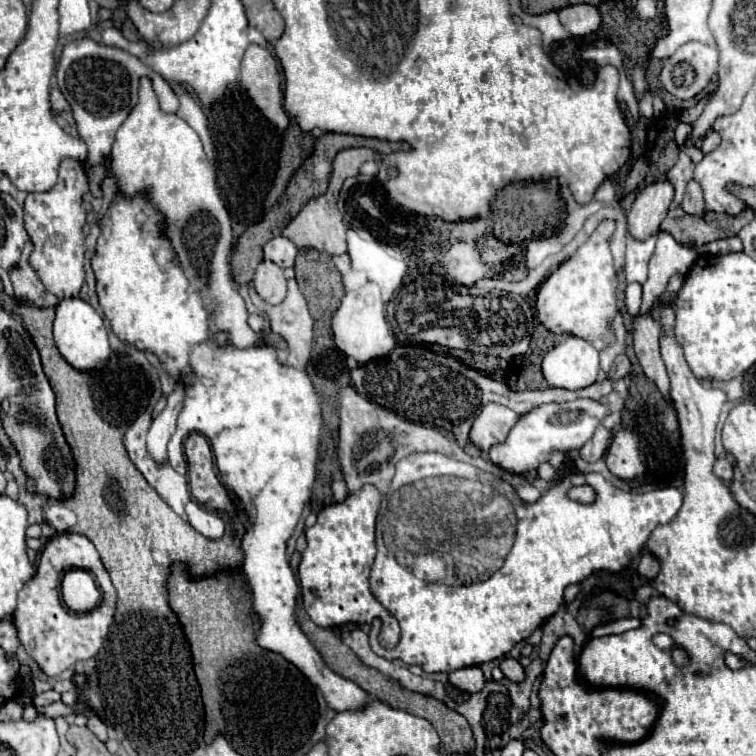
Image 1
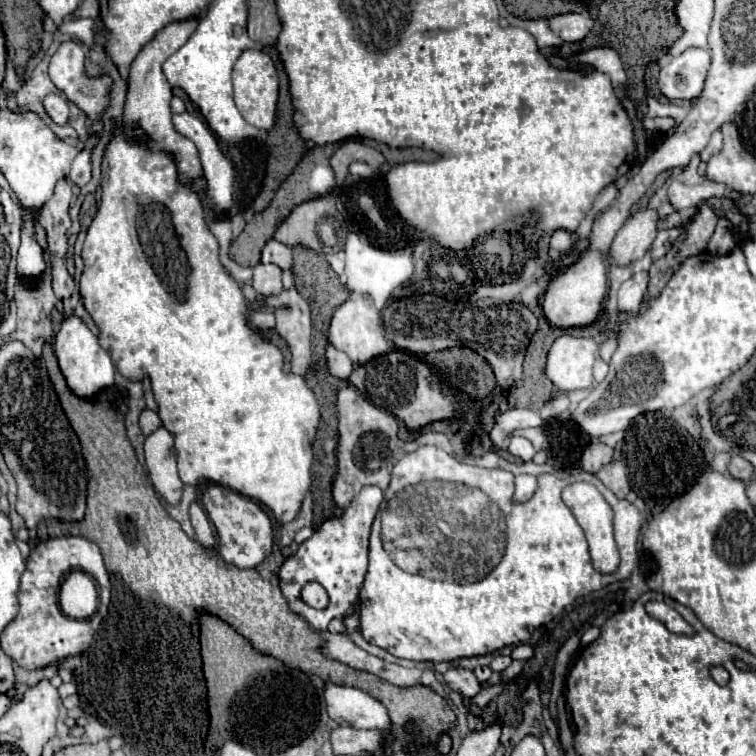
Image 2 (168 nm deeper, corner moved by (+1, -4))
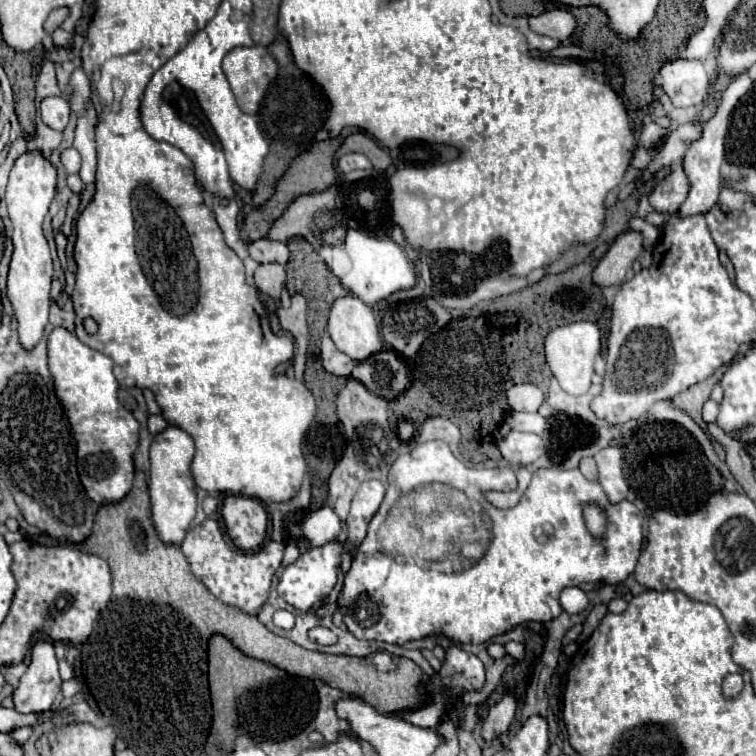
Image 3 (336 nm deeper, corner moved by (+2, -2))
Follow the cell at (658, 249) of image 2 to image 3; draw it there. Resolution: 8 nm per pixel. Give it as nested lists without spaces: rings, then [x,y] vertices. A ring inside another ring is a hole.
[[[739,73],[737,77],[731,79],[731,83],[727,85],[727,89],[723,91],[721,95],[721,101],[719,101],[719,107],[715,111],[715,115],[707,121],[707,125],[703,127],[703,133],[697,141],[693,141],[685,153],[685,159],[683,159],[683,167],[685,167],[685,173],[689,177],[689,183],[691,183],[691,189],[689,189],[689,195],[685,199],[685,203],[681,205],[679,209],[679,215],[695,215],[695,213],[707,213],[719,199],[719,191],[723,187],[723,177],[721,177],[721,163],[723,163],[723,157],[725,157],[725,135],[727,135],[727,127],[729,127],[729,115],[733,111],[733,107],[737,105],[737,101],[751,89],[751,79],[749,79],[749,73]]]

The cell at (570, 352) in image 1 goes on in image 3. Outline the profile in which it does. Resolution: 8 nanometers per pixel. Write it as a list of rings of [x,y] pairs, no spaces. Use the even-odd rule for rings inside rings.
[[[577,321],[577,323],[557,327],[545,339],[547,365],[551,367],[559,385],[571,395],[583,395],[589,391],[591,377],[593,377],[593,363],[599,351],[601,351],[601,333],[597,323],[591,321]]]

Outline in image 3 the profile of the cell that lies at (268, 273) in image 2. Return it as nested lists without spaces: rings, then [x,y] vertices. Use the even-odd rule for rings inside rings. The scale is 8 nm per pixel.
[[[267,263],[267,265],[259,265],[255,271],[255,287],[273,297],[279,299],[281,291],[285,285],[285,267],[279,263]]]

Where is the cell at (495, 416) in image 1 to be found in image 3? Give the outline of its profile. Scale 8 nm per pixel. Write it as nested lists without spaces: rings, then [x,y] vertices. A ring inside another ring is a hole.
[[[533,383],[513,385],[507,391],[507,399],[509,399],[509,405],[513,411],[531,411],[533,413],[543,403],[543,391]]]

